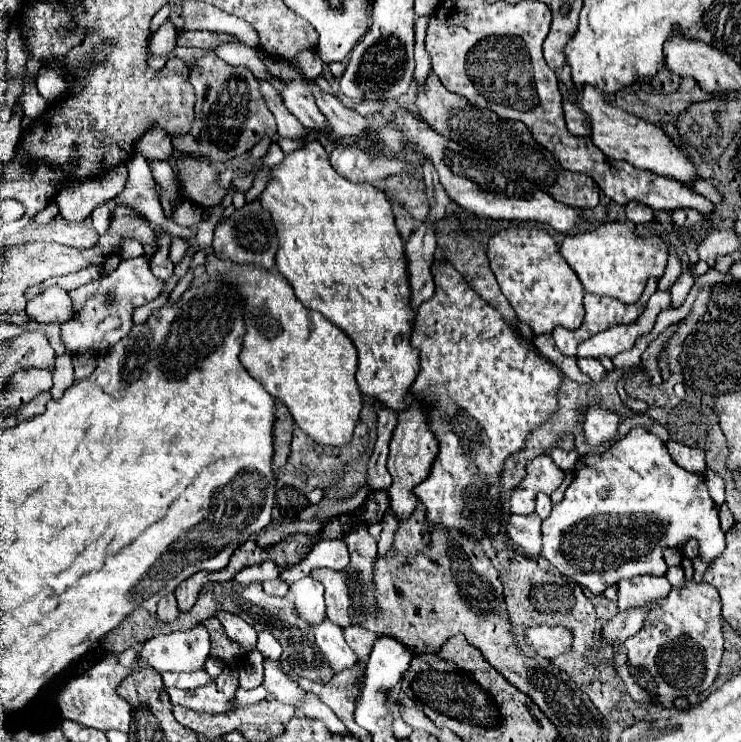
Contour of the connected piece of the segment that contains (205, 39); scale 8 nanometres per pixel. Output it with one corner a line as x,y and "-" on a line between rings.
186,31
180,33
176,37
176,45
178,47
198,47
204,51
214,51
214,47
218,47
220,43
226,41
234,41
234,35
226,35
226,33
210,33
210,31

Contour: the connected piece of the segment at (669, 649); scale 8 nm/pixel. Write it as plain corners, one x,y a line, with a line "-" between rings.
686,581
682,589
672,589
670,595
646,615
642,629
624,643
628,661
630,665
644,665
650,669
658,681
658,695
664,701
708,691
718,675
724,651
720,621
718,591
712,585

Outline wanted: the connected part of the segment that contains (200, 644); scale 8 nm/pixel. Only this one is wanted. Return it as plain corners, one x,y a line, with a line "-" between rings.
196,625
190,631
172,631
154,635
142,643
138,653
138,667
164,671
198,671
210,655
210,638
205,627

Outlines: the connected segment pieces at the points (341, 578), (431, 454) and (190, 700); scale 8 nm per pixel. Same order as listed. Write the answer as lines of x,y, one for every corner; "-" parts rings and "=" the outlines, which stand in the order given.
314,569
310,575
324,583
326,587
326,615
340,627
352,625
348,609
350,609
350,595
346,591
346,571
334,569
=
414,401
406,411
398,413
398,425
394,429
388,455
388,471
392,475
392,485
388,489
390,511
398,519
406,519
418,505
418,499
412,495
412,489
420,481
424,481
426,475
430,473
430,467
436,459
436,451
438,451
438,439
434,439
434,433
428,427
426,405
422,401
=
225,666
222,673
208,685
198,687
194,691
182,691
176,687
168,689
172,705
184,705
194,711
206,713
222,713
228,711
232,705
232,697
238,689
238,671
230,666

